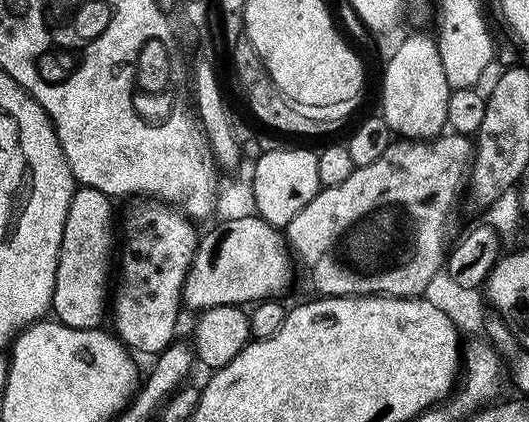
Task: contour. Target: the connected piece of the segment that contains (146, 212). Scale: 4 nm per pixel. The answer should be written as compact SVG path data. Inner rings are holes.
M138 203L138 206L122 221L120 233L120 253L122 262L116 265L118 286L112 289L112 317L114 313L113 332L127 349L138 353L157 355L163 353L176 340L174 333L178 329L178 309L183 308L182 288L184 279L190 270L194 252L198 250L199 230L194 230L191 222L177 208L155 207L150 203Z

